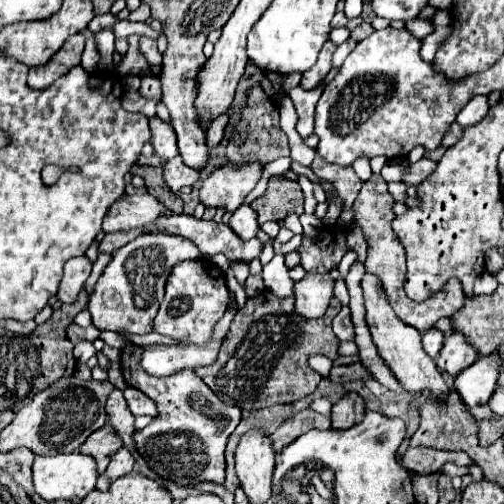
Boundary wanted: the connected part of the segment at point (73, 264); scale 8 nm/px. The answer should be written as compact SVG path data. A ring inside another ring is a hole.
M86 255L74 257L64 265L64 277L62 277L62 283L58 289L58 299L62 303L74 303L76 301L80 289L84 287L86 279L92 271L90 267L92 267L92 261Z

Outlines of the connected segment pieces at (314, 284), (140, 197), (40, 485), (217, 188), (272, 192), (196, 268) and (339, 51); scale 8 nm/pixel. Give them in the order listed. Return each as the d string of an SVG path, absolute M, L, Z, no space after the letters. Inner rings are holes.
M306 273L304 279L294 283L296 313L308 319L322 317L332 299L334 279L330 273Z
M136 193L126 195L122 201L112 203L108 209L102 229L106 233L110 231L144 231L146 227L154 225L158 221L158 215L170 213L166 205L162 205L156 197L150 193Z
M78 451L66 453L66 455L54 455L54 457L42 457L42 455L38 455L34 459L32 471L34 471L34 489L46 501L70 499L70 501L78 503L80 499L84 499L94 489L96 479L98 479L94 457L82 455Z
M226 163L202 181L200 201L208 207L236 211L262 177L262 163Z
M279 175L271 177L266 193L250 203L250 207L258 211L260 223L270 219L282 221L290 213L302 215L304 213L302 205L304 205L304 193L300 185Z
M182 261L174 267L166 283L166 297L154 319L154 329L162 335L212 335L214 325L228 307L228 285L224 273L210 261Z
M351 38L338 45L333 55L332 66L340 68L344 62L344 58L346 58L351 53L351 51L356 47L356 45L357 42Z

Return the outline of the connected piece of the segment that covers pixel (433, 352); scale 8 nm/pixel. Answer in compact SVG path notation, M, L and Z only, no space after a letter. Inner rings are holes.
M430 327L430 331L424 331L424 337L422 337L422 343L424 343L424 349L430 357L436 357L442 349L442 343L444 343L444 333L436 327Z

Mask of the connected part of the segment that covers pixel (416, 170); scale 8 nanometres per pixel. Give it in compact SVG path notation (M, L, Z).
M422 157L418 163L414 163L412 167L410 167L410 175L408 177L404 177L404 183L408 185L418 185L418 183L422 183L424 179L428 179L434 171L436 171L437 162L432 161L432 159L428 159L428 157Z

